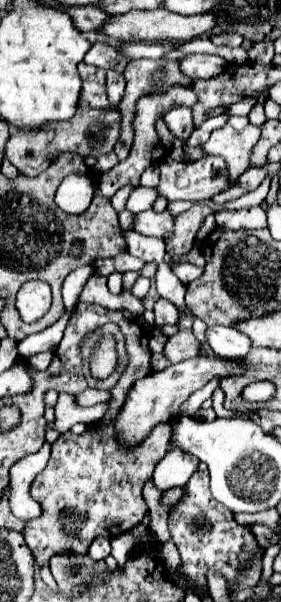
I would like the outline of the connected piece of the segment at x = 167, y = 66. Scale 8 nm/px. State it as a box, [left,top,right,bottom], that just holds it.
[114,60,192,160]

